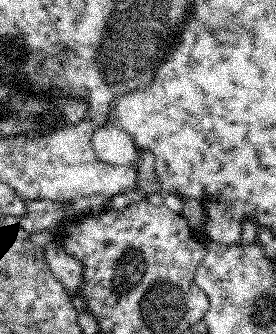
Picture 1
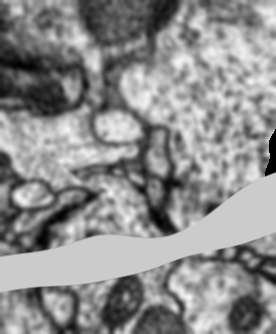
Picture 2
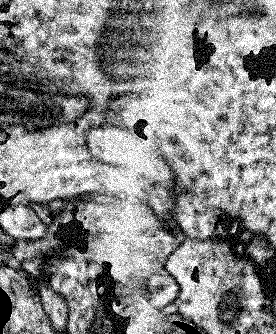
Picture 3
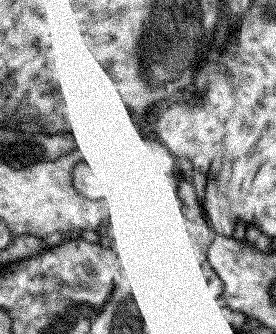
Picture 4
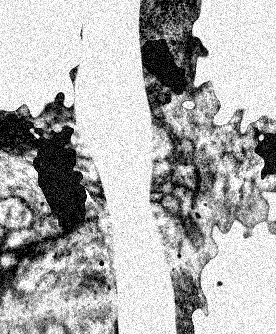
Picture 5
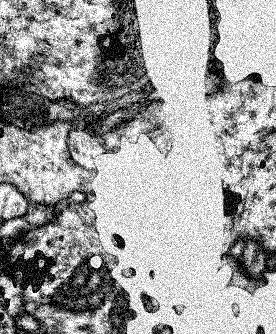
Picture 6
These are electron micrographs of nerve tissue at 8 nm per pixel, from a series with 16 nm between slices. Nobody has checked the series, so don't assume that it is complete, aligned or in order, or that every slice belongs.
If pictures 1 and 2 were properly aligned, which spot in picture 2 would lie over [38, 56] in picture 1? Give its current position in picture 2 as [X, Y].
[17, 24]

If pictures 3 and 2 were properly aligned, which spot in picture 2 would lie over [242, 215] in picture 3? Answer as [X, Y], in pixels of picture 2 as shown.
[251, 247]

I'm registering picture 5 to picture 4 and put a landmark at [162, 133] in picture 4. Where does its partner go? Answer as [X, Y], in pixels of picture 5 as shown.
[166, 116]

